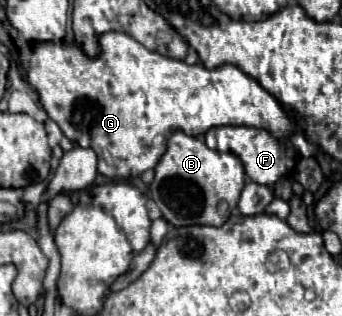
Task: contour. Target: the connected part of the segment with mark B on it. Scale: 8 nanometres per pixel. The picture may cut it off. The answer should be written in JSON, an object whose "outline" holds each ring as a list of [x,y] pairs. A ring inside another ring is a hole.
{"outline":[[[173,132],[167,142],[167,152],[161,156],[155,168],[151,196],[161,208],[163,218],[173,226],[221,226],[231,216],[231,210],[237,206],[245,180],[247,178],[243,164],[235,154],[211,150],[201,138],[187,136],[183,132]],[[219,202],[227,204],[225,216],[221,214]]]}

